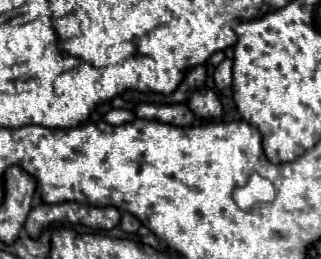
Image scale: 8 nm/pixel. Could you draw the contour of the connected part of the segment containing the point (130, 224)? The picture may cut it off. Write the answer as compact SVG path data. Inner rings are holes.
M122 213L122 221L120 221L120 227L126 231L126 233L136 233L140 229L140 221L130 215L130 213Z

